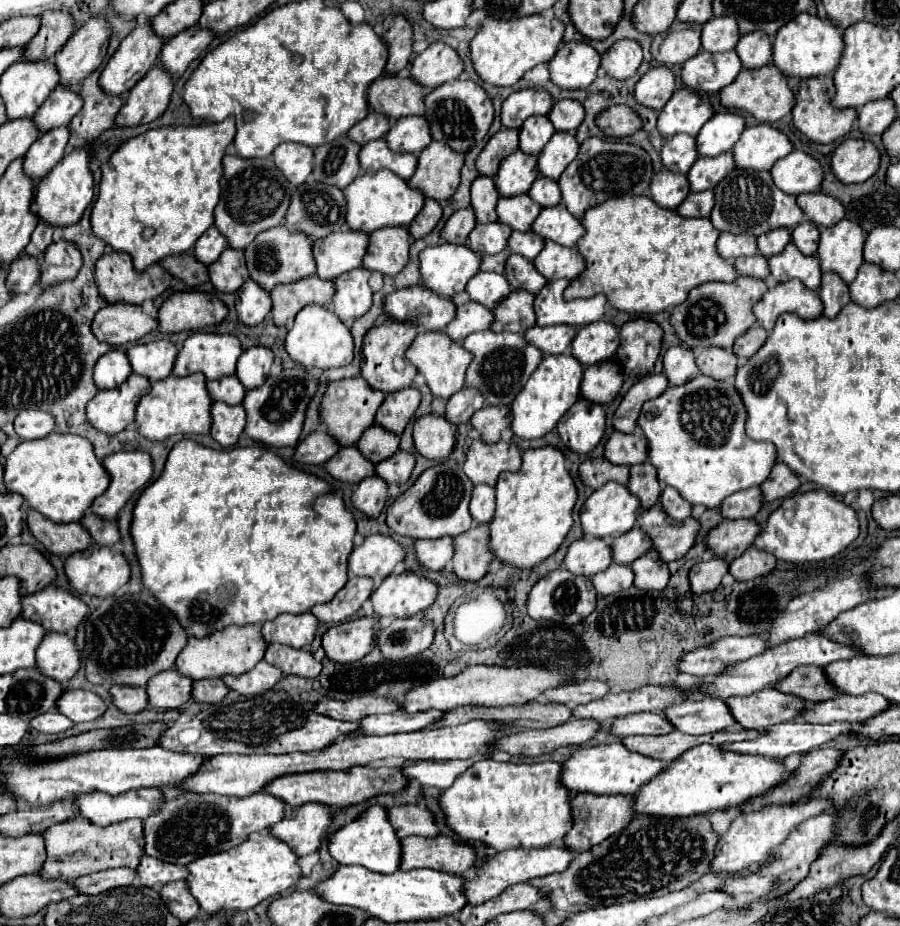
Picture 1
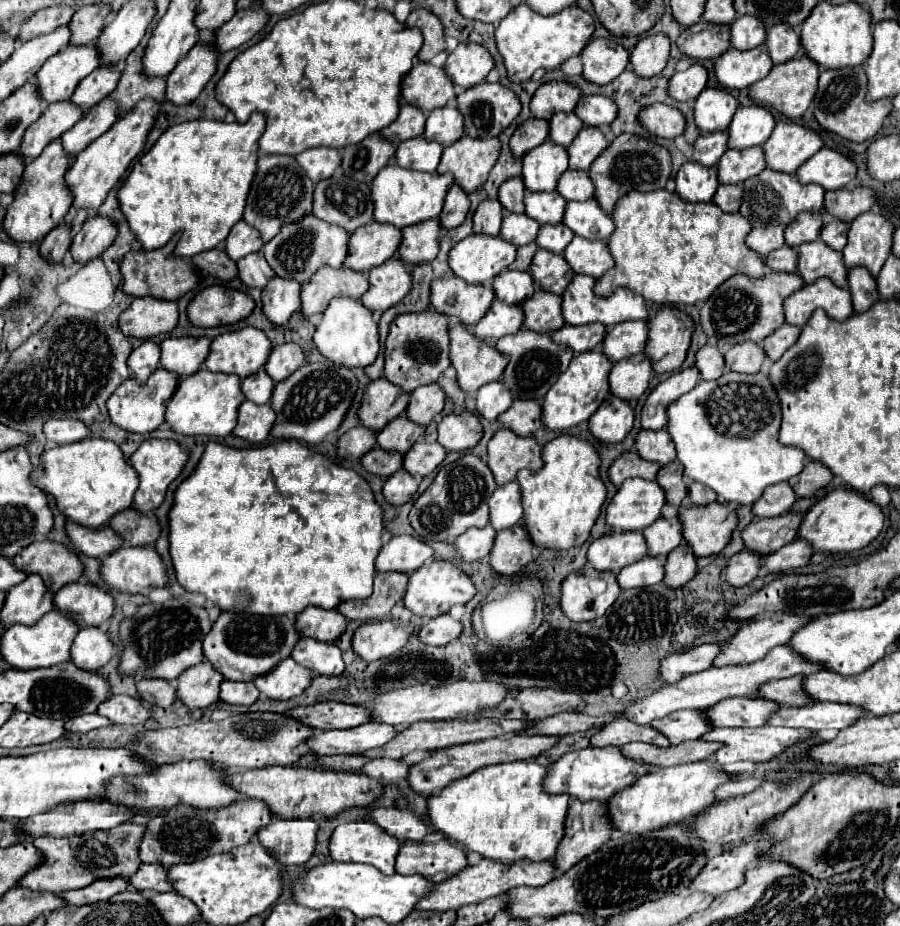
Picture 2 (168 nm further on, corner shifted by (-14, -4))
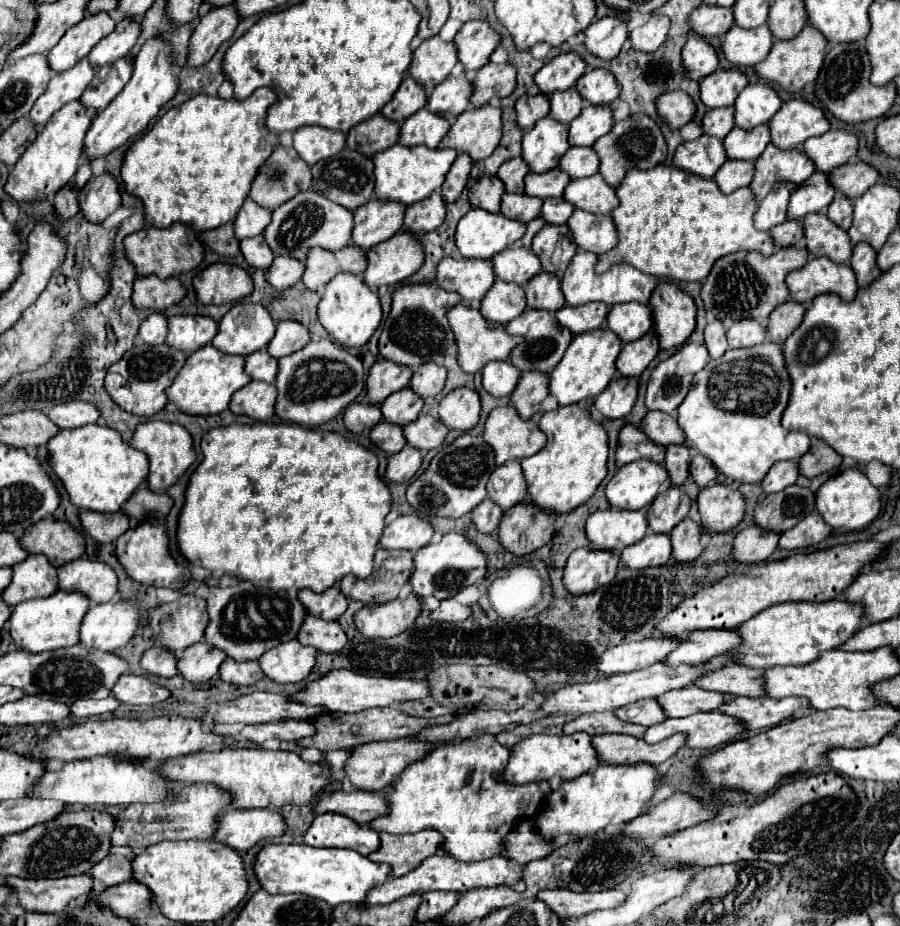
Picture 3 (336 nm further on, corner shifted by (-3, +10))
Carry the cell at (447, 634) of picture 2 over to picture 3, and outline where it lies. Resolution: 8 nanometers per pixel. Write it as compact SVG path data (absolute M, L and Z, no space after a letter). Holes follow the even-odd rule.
M455 599L441 601L441 607L431 613L431 619L435 621L463 621L471 615L471 607L457 603Z

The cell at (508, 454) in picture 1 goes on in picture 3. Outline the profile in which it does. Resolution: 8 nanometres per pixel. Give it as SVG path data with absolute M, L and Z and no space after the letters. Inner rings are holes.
M511 405L497 407L489 413L483 437L495 449L497 465L503 465L509 459L531 457L543 449L547 441L539 425L523 421Z

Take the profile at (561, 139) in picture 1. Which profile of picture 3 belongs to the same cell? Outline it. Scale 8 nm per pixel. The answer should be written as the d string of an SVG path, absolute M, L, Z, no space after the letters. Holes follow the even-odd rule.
M589 105L569 123L569 143L587 147L611 131L615 125L609 105Z

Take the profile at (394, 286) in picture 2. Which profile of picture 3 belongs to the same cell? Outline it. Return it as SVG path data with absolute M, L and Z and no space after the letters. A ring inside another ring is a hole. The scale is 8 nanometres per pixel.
M401 231L391 239L371 247L367 251L369 267L363 275L371 289L381 285L397 285L421 269L423 245L419 245L419 235L411 231Z

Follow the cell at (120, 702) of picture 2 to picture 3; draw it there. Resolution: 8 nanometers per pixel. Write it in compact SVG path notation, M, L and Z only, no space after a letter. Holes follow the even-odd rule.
M127 673L119 677L117 685L113 687L113 695L127 705L153 705L165 701L171 691L155 681L151 681L145 675L133 675Z

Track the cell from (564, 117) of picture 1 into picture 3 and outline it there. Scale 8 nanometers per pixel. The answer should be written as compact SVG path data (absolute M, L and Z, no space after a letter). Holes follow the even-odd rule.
M587 69L587 73L577 81L577 91L593 105L611 103L619 97L619 85L607 69Z

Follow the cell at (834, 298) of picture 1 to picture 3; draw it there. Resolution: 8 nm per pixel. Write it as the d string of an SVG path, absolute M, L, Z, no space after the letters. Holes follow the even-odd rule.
M857 243L851 257L851 267L857 275L859 287L867 287L873 279L881 275L881 269L875 265L875 249L867 243Z

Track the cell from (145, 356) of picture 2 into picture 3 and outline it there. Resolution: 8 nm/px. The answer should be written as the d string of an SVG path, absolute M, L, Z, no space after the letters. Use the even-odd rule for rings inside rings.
M151 313L139 329L139 337L149 345L161 345L167 337L167 315Z

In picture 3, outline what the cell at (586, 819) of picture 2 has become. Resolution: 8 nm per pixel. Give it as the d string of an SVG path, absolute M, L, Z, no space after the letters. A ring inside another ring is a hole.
M531 819L521 821L511 833L507 833L503 845L505 845L505 855L519 865L543 859L553 851L551 841L543 841L541 837L537 837Z

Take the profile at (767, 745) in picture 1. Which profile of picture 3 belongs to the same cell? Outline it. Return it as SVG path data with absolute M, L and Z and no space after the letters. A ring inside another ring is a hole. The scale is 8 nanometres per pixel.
M707 711L683 719L665 719L659 725L651 725L647 727L643 741L657 743L675 733L687 733L687 747L713 749L727 743L731 737L735 737L741 731L745 729L737 719L727 717L719 711Z

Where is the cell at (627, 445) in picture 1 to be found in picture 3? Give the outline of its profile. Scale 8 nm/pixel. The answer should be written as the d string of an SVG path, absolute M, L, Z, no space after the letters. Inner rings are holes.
M649 411L641 427L649 435L649 439L659 445L683 443L683 429L679 429L675 417L663 411Z

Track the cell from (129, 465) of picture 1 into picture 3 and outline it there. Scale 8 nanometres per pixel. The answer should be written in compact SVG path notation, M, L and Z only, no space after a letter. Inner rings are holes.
M143 421L137 425L135 435L131 445L139 451L143 451L149 457L149 465L151 465L151 473L147 477L149 489L155 489L155 493L163 493L167 491L171 485L177 483L177 479L195 463L197 455L193 449L193 439L189 435L189 431L177 423L165 423L165 421Z

